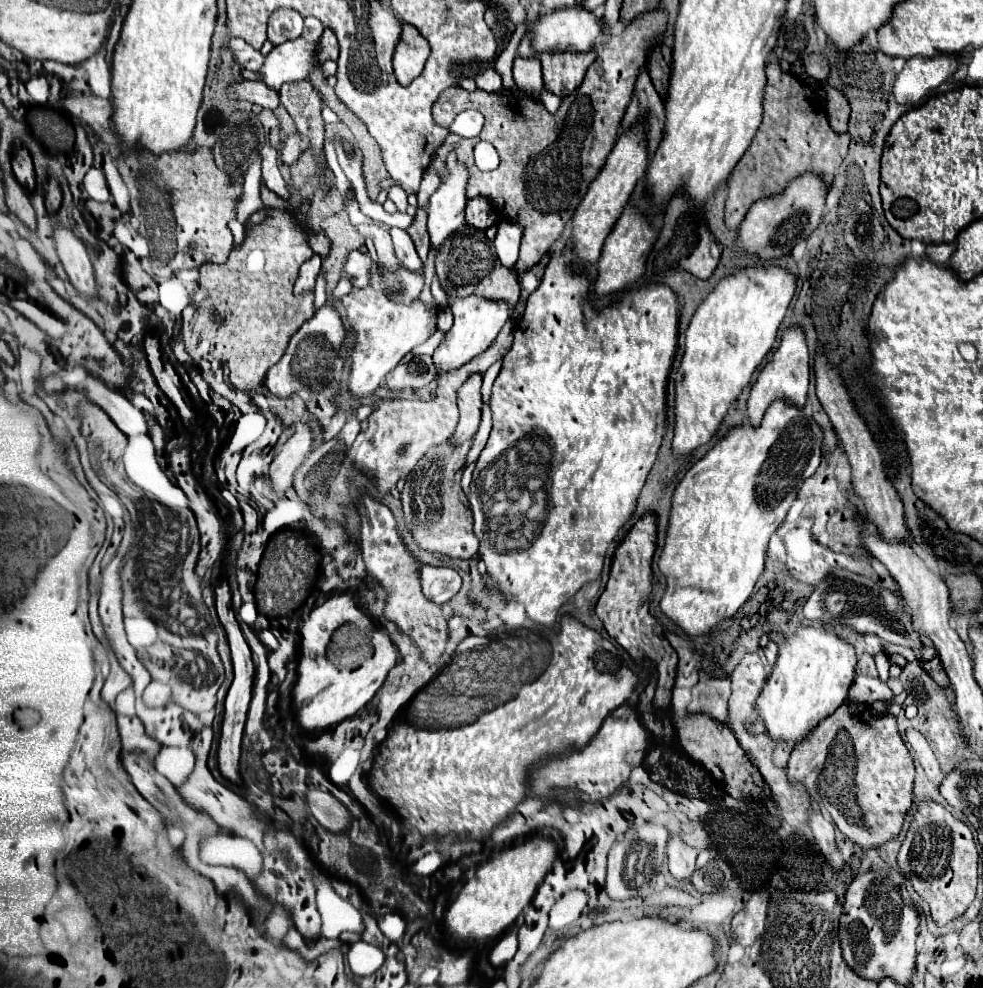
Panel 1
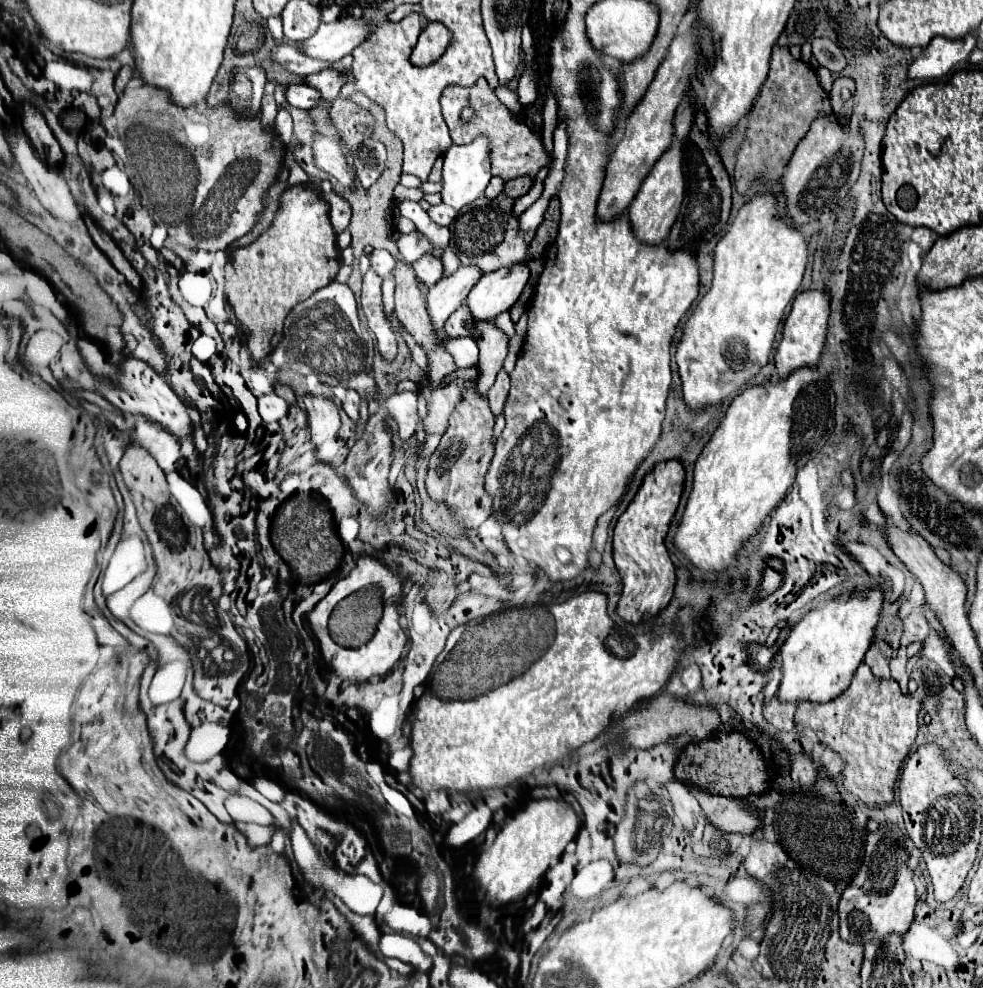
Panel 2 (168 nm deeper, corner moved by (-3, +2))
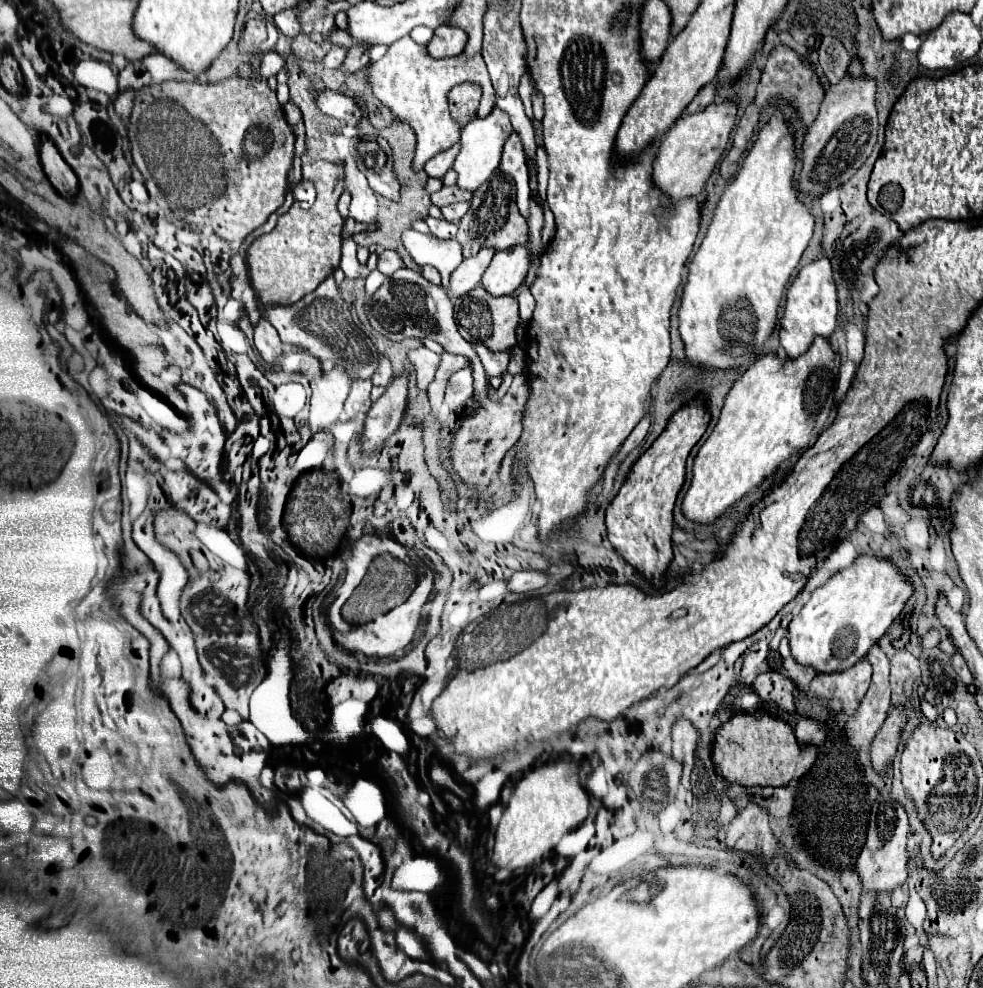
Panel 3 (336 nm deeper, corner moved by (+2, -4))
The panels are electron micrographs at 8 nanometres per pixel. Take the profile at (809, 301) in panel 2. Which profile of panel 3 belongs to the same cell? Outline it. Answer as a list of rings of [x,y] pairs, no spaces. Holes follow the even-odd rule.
[[[819,257],[811,265],[805,265],[789,287],[785,313],[779,329],[779,339],[781,347],[785,349],[785,355],[789,359],[795,359],[811,347],[815,337],[829,339],[829,335],[835,329],[835,321],[837,321],[837,291],[835,291],[833,271],[829,259]]]

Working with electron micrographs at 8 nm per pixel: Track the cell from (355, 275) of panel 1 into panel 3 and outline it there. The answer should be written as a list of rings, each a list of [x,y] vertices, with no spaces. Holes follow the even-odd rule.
[[[381,251],[379,253],[379,263],[377,263],[377,269],[383,273],[383,275],[393,275],[397,269],[403,267],[403,261],[401,257],[395,253],[395,251]]]

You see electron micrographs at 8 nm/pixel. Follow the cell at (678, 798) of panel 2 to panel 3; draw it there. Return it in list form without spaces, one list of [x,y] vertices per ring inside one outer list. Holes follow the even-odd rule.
[[[679,719],[677,725],[673,727],[673,759],[681,763],[683,773],[681,773],[681,789],[691,791],[691,771],[693,771],[693,761],[695,761],[695,743],[697,743],[697,733],[691,727],[689,721]]]

